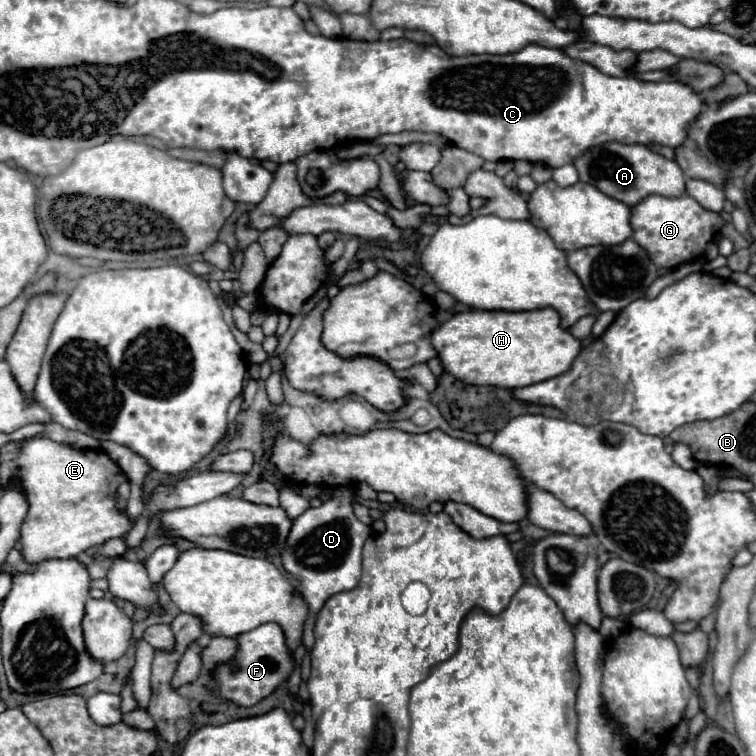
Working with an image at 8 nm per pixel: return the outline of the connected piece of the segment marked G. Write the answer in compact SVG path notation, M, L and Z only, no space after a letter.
M646 196L642 202L632 206L632 216L630 216L632 238L640 246L644 246L644 250L648 250L648 256L652 258L652 262L656 262L658 268L666 270L702 256L706 246L716 240L716 234L720 232L722 224L724 220L720 214L704 210L690 196L680 196L680 198Z

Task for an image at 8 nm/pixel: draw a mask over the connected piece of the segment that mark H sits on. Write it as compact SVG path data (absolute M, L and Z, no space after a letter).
M552 308L510 312L510 310L466 310L456 312L444 324L432 332L432 346L438 352L442 366L448 374L474 386L496 386L496 388L522 388L536 382L554 378L570 370L572 360L582 350L580 340L576 340L568 330L560 328L560 316Z

